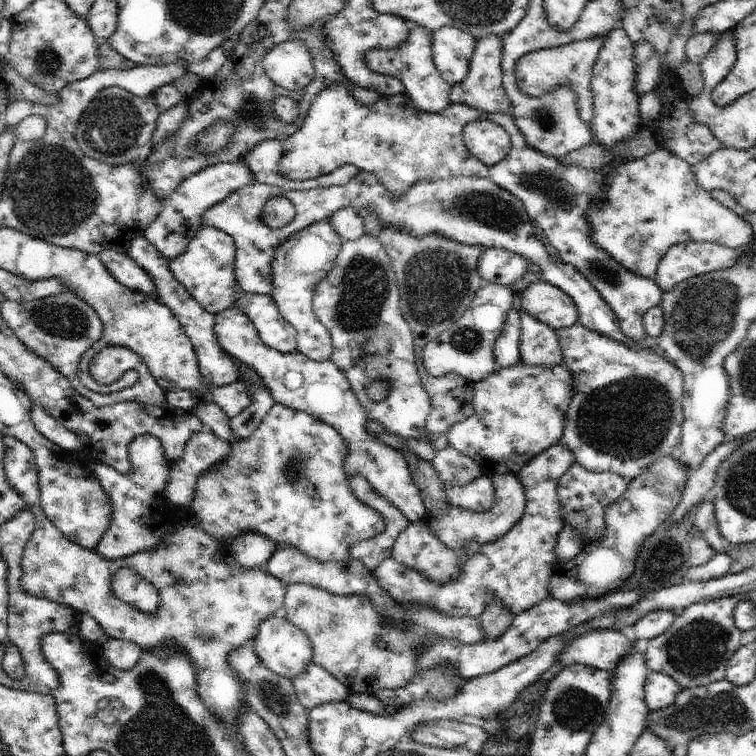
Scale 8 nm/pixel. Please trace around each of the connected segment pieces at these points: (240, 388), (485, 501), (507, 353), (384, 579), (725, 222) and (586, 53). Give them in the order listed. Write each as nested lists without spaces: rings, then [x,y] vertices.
[[[238,380],[232,384],[214,388],[211,394],[206,394],[204,401],[217,404],[228,418],[234,418],[252,404],[252,392],[246,382]]]
[[[488,475],[480,476],[466,486],[455,485],[452,488],[443,486],[443,490],[451,505],[456,508],[464,508],[472,512],[486,512],[494,504],[493,479]]]
[[[510,309],[502,334],[499,334],[494,342],[494,360],[496,360],[497,369],[514,366],[521,361],[521,314],[520,309]]]
[[[558,442],[543,450],[515,474],[527,498],[522,518],[502,538],[482,546],[476,556],[464,559],[456,580],[440,586],[416,570],[396,562],[392,556],[373,570],[374,578],[382,590],[386,590],[401,605],[418,604],[448,616],[479,617],[486,608],[488,596],[504,602],[504,606],[516,617],[534,608],[550,597],[550,578],[556,563],[555,546],[565,525],[556,488],[560,478],[574,463],[574,452],[568,450],[564,442]]]
[[[659,146],[650,155],[641,159],[623,161],[620,166],[616,166],[604,180],[606,194],[602,202],[592,204],[592,208],[584,214],[590,224],[592,242],[598,248],[606,250],[618,264],[625,266],[632,274],[652,280],[658,263],[664,258],[668,249],[681,242],[709,242],[733,249],[746,249],[752,242],[753,232],[750,225],[724,204],[720,204],[716,198],[712,198],[708,191],[694,180],[691,168],[688,162],[684,162],[668,150],[662,150]]]
[[[608,36],[589,38],[582,42],[573,42],[559,48],[538,50],[520,56],[516,62],[516,68],[514,68],[518,90],[526,96],[542,98],[546,92],[552,92],[556,86],[570,86],[578,94],[576,106],[578,106],[578,114],[580,114],[582,122],[591,125],[593,117],[593,94],[590,86],[592,84],[592,68],[598,60],[598,54],[600,54],[606,38]]]

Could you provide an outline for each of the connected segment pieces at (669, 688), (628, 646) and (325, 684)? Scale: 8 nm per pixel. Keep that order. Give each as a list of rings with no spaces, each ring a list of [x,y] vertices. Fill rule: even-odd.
[[[651,671],[643,686],[649,712],[658,712],[658,710],[674,704],[676,696],[682,689],[682,686],[671,676],[662,674],[662,672]]]
[[[588,630],[570,640],[558,660],[566,667],[582,663],[613,673],[634,646],[636,643],[619,630]]]
[[[310,662],[306,670],[302,670],[302,674],[294,678],[293,689],[298,700],[308,710],[318,704],[340,702],[348,698],[348,688],[314,662]]]

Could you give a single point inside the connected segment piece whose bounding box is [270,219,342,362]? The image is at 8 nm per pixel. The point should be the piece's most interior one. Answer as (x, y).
(305, 259)

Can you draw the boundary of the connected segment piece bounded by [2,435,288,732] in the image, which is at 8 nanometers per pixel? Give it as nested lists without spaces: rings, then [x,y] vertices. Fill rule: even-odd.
[[[4,435],[4,446],[6,446],[6,452],[4,452],[2,466],[4,466],[4,472],[6,472],[6,480],[18,494],[22,494],[25,506],[35,516],[36,522],[34,532],[28,539],[21,560],[23,573],[20,582],[22,582],[22,590],[36,596],[36,598],[46,598],[50,602],[70,606],[78,614],[86,612],[98,621],[104,632],[112,639],[135,642],[142,649],[147,649],[148,652],[158,649],[165,654],[167,647],[157,647],[156,644],[174,642],[194,662],[196,676],[198,676],[196,680],[198,680],[200,700],[206,704],[208,710],[214,712],[214,716],[218,720],[224,720],[227,726],[232,726],[232,732],[238,732],[238,722],[236,720],[238,720],[238,714],[240,714],[242,706],[246,703],[244,686],[236,678],[236,670],[228,664],[226,656],[228,656],[228,652],[236,650],[244,642],[253,641],[258,634],[260,624],[264,620],[282,613],[283,598],[288,592],[287,586],[281,580],[272,576],[266,570],[264,564],[258,566],[258,568],[248,570],[248,568],[238,564],[238,560],[234,558],[228,543],[214,540],[210,533],[200,526],[191,527],[188,524],[181,525],[180,522],[174,522],[170,526],[170,534],[166,538],[162,538],[162,542],[156,548],[150,548],[150,552],[138,552],[128,558],[108,560],[108,558],[102,557],[102,554],[98,554],[95,549],[90,550],[90,548],[84,548],[80,544],[74,544],[44,514],[34,453],[26,444],[8,435]],[[120,568],[130,568],[138,576],[142,576],[146,582],[154,585],[154,588],[160,594],[160,598],[162,598],[162,604],[160,604],[156,614],[140,612],[138,608],[122,602],[122,599],[119,599],[113,592],[111,589],[112,582],[114,582],[112,576]]]

